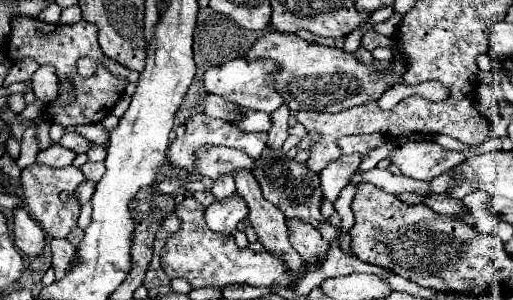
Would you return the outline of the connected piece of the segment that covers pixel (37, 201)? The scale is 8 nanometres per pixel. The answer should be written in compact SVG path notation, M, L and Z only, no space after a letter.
M35 162L21 172L21 188L23 188L25 208L51 238L67 238L69 232L77 226L81 206L75 206L73 198L67 204L63 204L59 200L59 192L67 190L71 194L71 190L75 190L75 186L79 186L79 182L83 182L83 180L85 180L85 176L75 166L51 168L51 166L43 166L43 164Z

